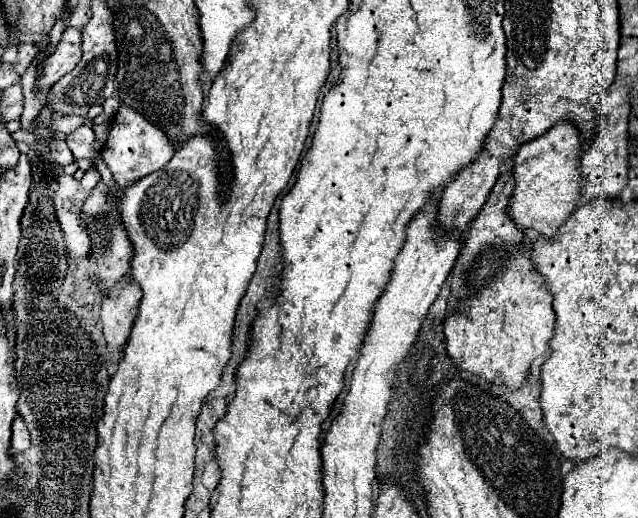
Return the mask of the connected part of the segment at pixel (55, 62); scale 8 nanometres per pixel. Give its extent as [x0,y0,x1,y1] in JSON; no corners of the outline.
[39,28,83,88]

